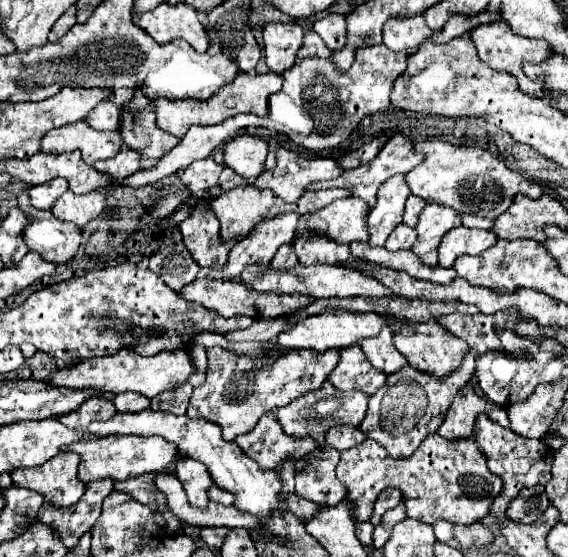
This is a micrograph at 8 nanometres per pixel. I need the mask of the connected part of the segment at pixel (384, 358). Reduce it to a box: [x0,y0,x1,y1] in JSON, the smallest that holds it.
[360,327,408,373]

